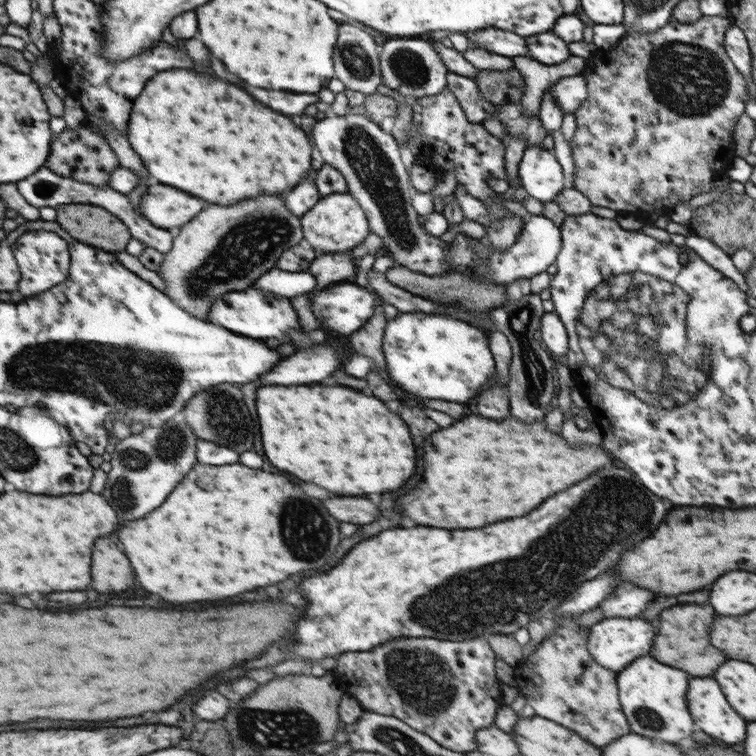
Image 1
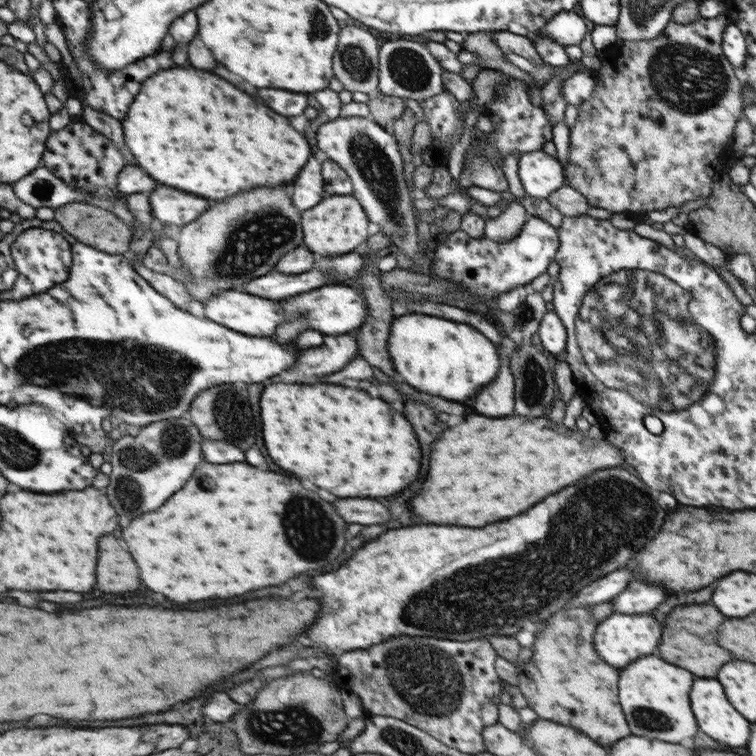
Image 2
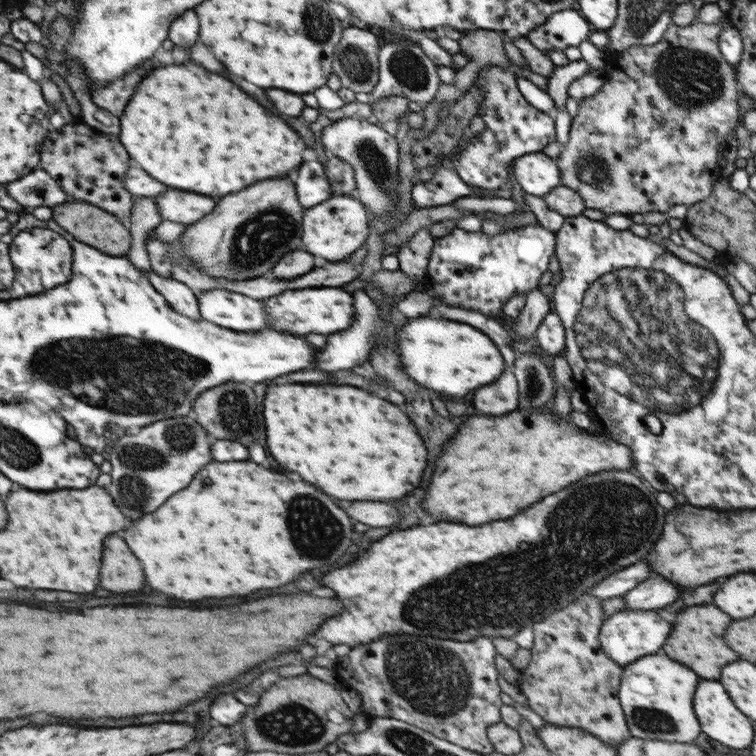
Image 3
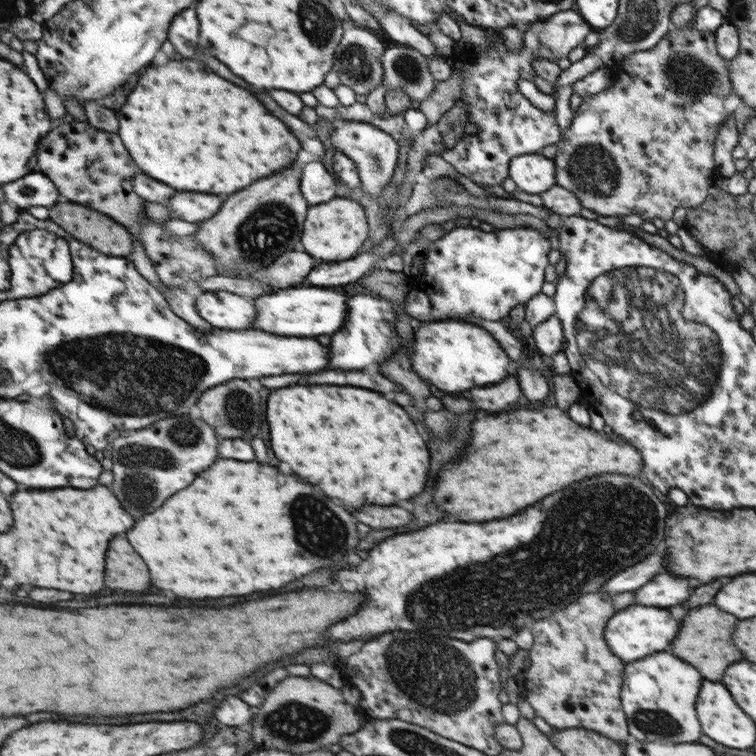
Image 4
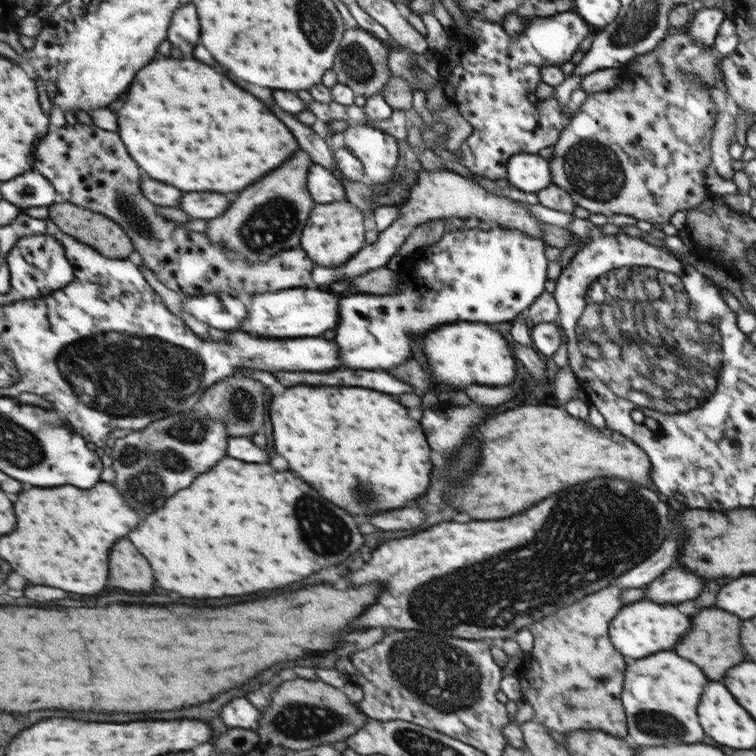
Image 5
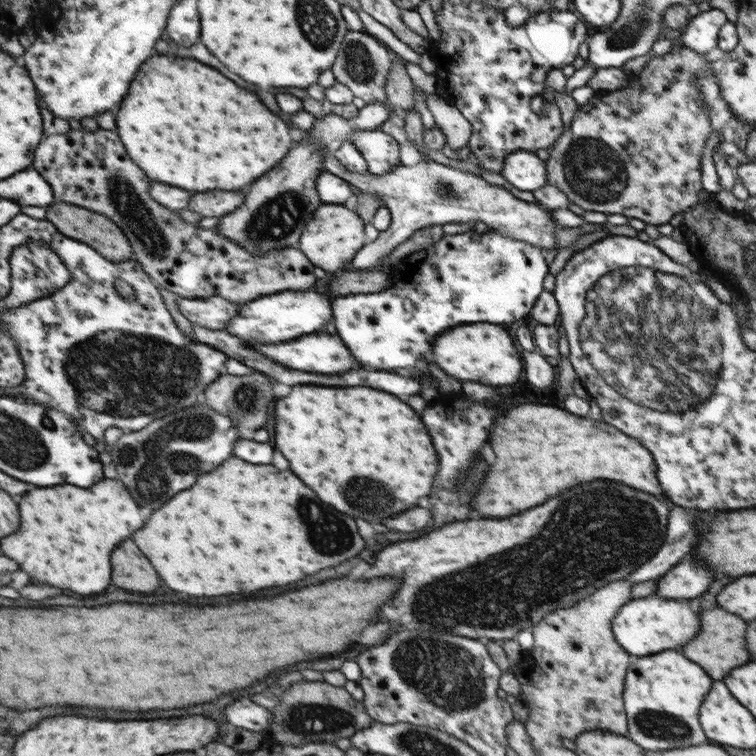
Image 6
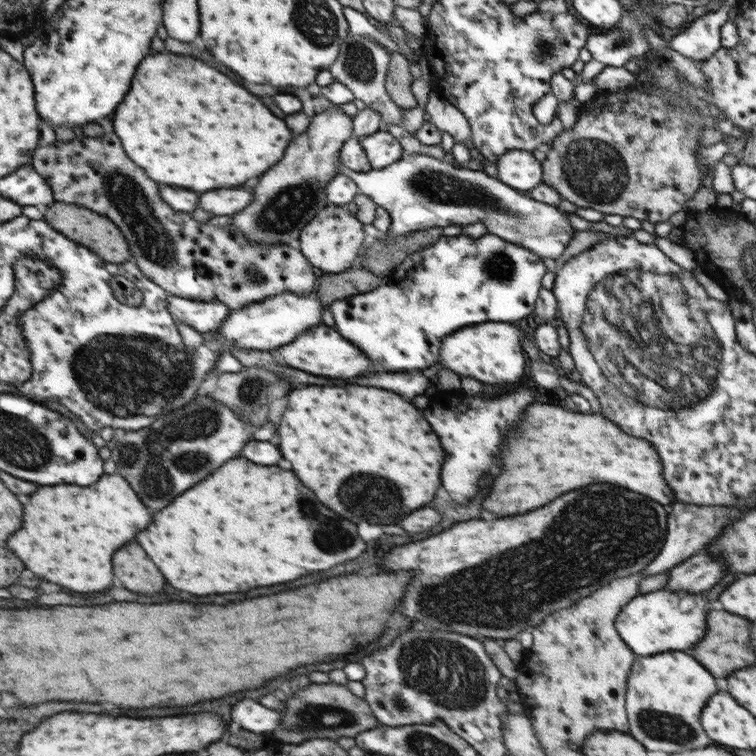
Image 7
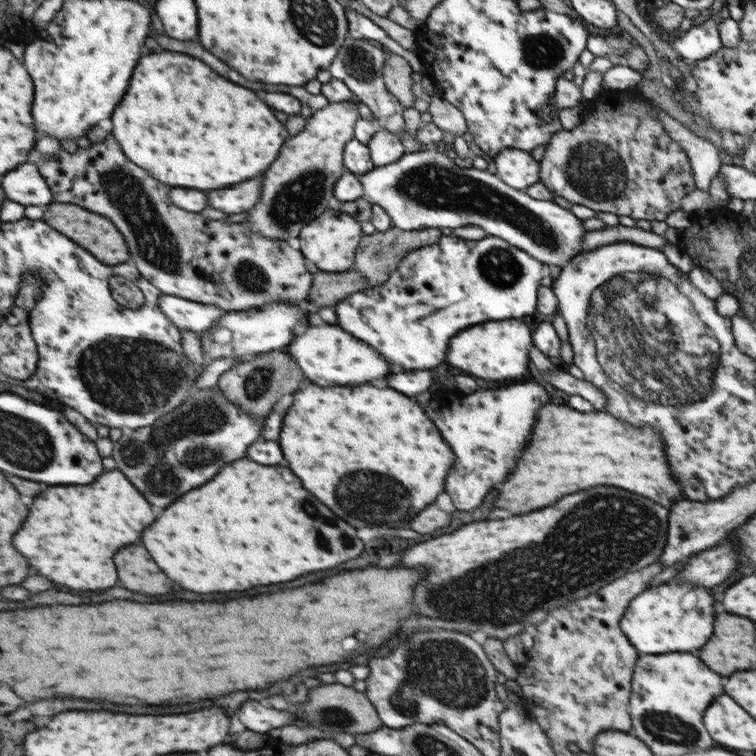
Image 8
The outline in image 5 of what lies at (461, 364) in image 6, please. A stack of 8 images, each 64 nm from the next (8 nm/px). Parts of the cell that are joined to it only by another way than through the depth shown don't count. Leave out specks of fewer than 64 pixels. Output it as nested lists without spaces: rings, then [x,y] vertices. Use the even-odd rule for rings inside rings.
[[[455,322],[443,324],[445,328],[427,331],[423,338],[423,354],[427,358],[429,370],[433,378],[441,384],[461,388],[469,384],[483,384],[483,386],[503,386],[513,382],[515,376],[515,360],[511,358],[511,350],[503,336],[497,330],[491,330],[487,323]]]

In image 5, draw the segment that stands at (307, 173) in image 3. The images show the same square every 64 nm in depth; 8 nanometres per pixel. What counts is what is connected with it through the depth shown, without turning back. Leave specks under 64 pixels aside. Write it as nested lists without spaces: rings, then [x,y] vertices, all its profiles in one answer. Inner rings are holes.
[[[312,164],[308,187],[317,204],[327,204],[345,198],[341,182],[331,170],[320,164]]]

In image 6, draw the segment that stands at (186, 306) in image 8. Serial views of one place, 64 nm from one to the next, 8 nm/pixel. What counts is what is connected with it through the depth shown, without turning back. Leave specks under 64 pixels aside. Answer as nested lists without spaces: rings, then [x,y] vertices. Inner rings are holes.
[[[224,296],[210,298],[183,298],[177,300],[178,310],[192,324],[211,330],[225,331],[243,305],[231,302]]]

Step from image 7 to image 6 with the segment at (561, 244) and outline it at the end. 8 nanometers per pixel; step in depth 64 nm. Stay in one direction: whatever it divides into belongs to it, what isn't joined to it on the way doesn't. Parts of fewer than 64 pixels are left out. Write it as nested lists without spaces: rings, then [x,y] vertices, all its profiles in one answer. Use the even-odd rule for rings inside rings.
[[[323,149],[326,154],[324,161],[326,167],[331,174],[342,178],[345,182],[355,186],[359,192],[369,192],[373,196],[381,199],[382,205],[390,212],[390,226],[385,231],[381,231],[374,241],[369,241],[363,245],[354,260],[352,260],[351,270],[357,274],[364,271],[371,270],[378,266],[383,257],[393,252],[394,248],[401,244],[405,239],[409,239],[415,231],[431,225],[442,225],[446,229],[453,229],[455,225],[460,225],[462,222],[474,222],[476,224],[482,223],[488,229],[492,229],[503,236],[510,236],[515,240],[522,240],[539,250],[555,250],[559,248],[555,243],[555,222],[551,219],[549,210],[541,206],[537,201],[526,202],[513,197],[509,191],[501,186],[487,183],[479,175],[462,172],[461,170],[447,167],[435,161],[419,161],[413,166],[405,166],[402,164],[395,165],[391,171],[387,171],[384,175],[372,175],[367,173],[365,175],[349,172],[336,158],[335,153],[327,155],[327,150]]]

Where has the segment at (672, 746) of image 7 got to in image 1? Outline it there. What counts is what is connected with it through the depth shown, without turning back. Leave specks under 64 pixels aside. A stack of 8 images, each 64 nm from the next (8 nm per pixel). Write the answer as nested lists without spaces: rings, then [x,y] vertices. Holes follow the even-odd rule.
[[[649,656],[633,660],[617,673],[618,700],[623,700],[626,720],[631,720],[631,733],[663,742],[677,742],[693,732],[693,720],[685,706],[687,674],[671,666],[659,664]]]

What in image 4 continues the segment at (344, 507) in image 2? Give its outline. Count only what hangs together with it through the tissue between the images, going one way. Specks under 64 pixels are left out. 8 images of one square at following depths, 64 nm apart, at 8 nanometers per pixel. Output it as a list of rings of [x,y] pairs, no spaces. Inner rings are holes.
[[[367,506],[361,508],[359,512],[353,510],[353,516],[371,528],[383,530],[383,528],[397,528],[397,526],[407,526],[411,522],[411,512],[399,508],[399,506]]]

